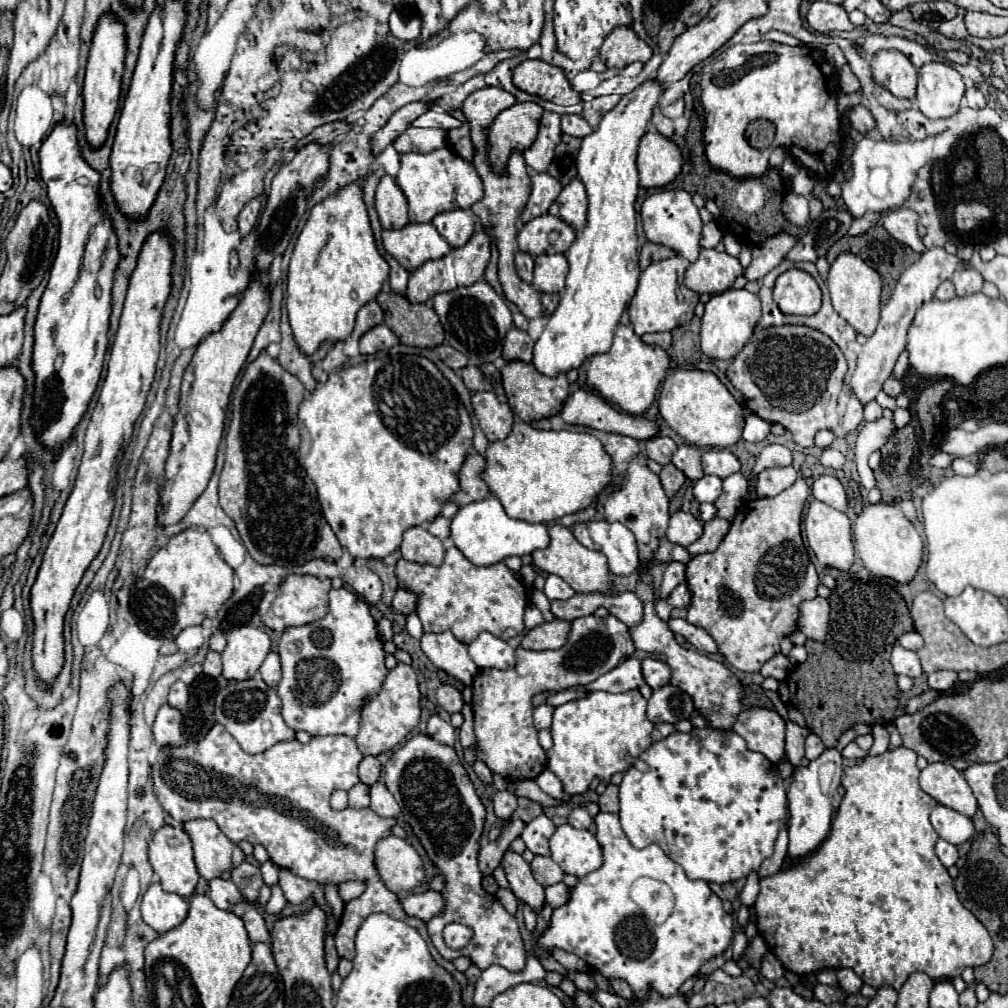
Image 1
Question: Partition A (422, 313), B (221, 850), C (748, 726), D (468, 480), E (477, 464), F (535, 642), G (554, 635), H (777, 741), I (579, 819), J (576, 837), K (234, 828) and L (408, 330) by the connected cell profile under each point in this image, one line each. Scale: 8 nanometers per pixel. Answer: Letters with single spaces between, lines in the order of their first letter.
A L
B
C H
D E
F G
I
J
K

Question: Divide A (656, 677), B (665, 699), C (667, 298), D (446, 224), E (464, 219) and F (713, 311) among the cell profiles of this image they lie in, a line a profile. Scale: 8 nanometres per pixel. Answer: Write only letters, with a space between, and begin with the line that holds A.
A
B
C
D E
F

